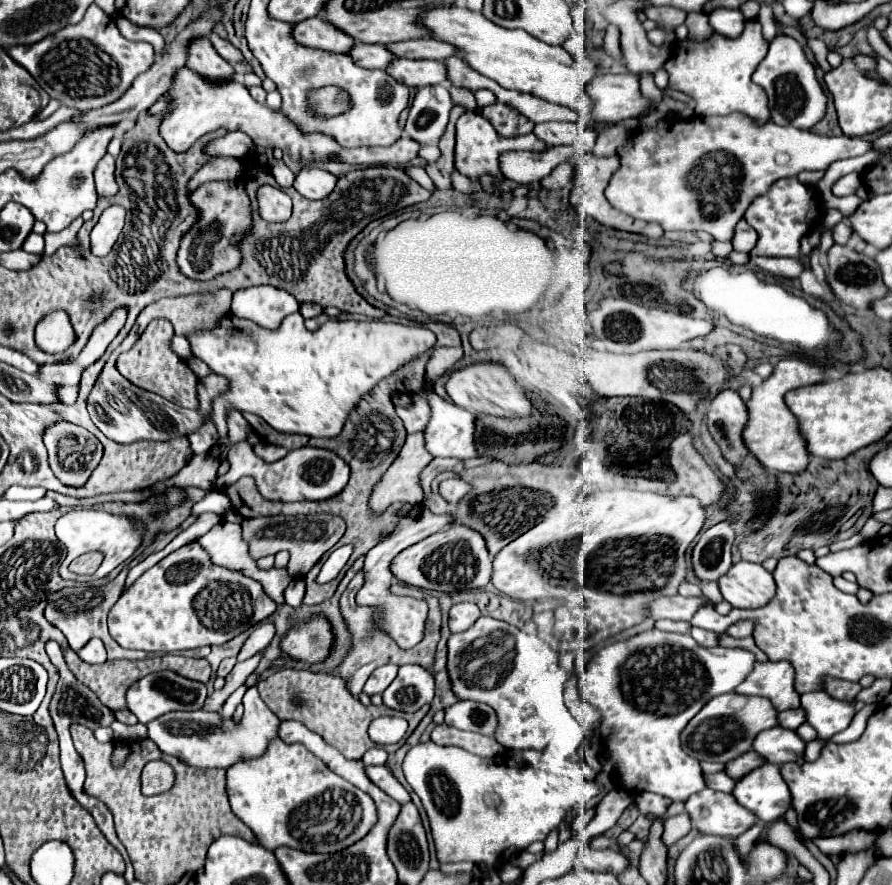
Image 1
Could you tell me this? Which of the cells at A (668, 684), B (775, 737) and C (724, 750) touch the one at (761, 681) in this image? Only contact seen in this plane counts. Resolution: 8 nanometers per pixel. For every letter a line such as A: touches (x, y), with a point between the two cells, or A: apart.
A: touches (745, 676)
B: apart
C: touches (759, 696)

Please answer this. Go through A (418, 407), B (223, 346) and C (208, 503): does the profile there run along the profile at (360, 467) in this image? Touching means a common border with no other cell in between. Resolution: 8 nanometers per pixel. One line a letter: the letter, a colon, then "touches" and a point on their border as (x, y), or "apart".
A: touches (400, 419)
B: touches (344, 423)
C: touches (228, 499)

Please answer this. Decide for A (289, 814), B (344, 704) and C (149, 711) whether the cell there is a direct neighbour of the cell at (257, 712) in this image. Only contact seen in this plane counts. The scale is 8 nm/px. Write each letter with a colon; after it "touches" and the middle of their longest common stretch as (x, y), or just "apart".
A: touches (255, 756)
B: touches (268, 707)
C: touches (170, 711)

